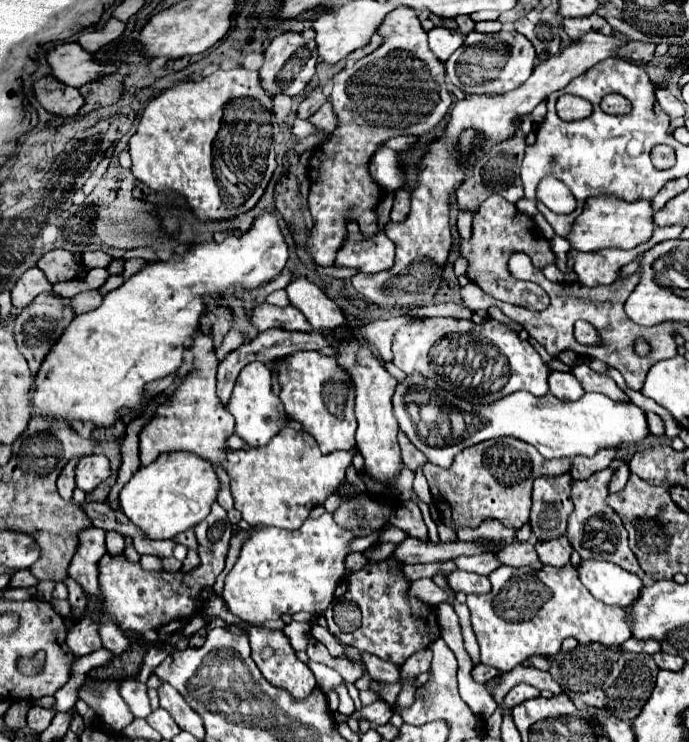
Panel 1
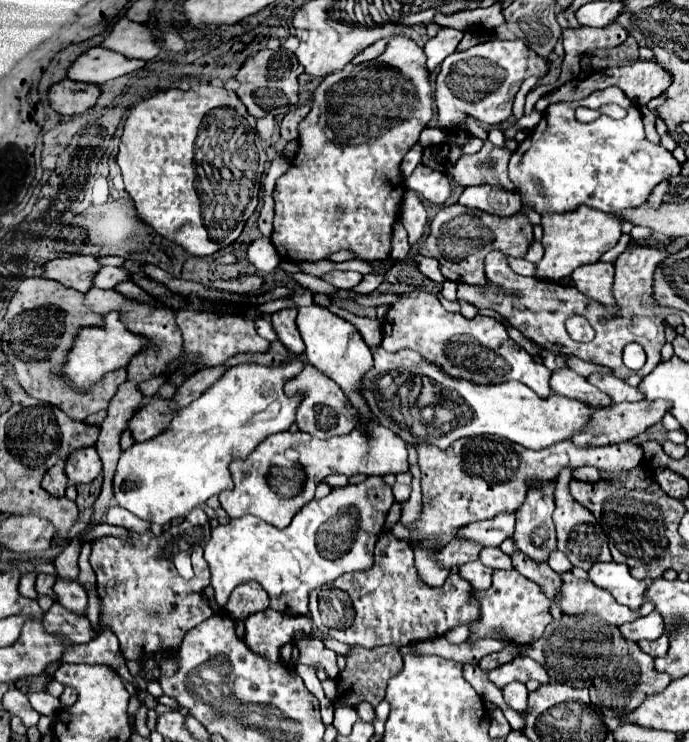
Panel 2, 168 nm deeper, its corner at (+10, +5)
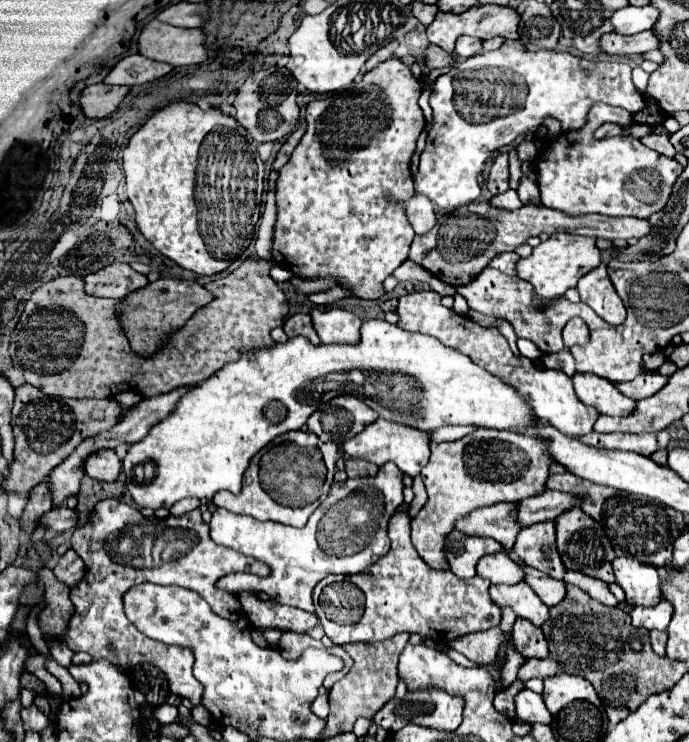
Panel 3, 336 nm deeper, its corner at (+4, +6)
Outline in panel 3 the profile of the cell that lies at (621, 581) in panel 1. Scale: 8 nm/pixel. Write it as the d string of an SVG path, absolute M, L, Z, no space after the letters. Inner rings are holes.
M617 557L613 561L617 585L625 591L629 605L657 605L661 595L661 579L657 575L655 565L641 563L635 557Z

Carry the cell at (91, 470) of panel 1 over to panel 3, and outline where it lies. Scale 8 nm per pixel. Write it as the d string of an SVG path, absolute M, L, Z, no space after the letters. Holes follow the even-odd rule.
M113 449L95 451L87 457L85 475L89 475L91 479L111 483L111 481L117 481L119 473L121 473L121 459L117 457L117 453Z

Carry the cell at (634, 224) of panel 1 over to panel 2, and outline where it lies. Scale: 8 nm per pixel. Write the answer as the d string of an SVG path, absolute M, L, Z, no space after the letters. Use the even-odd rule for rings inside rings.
M579 206L573 212L565 214L545 214L541 218L543 226L543 248L545 254L541 262L537 262L535 276L541 280L559 282L561 278L571 276L577 266L597 262L607 250L611 250L619 238L623 236L623 218L619 214L607 214L589 206Z

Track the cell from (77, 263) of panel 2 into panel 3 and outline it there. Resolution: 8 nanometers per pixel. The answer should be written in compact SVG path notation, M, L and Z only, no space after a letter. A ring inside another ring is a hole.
M113 263L97 273L91 273L85 277L87 293L97 297L127 297L137 289L143 289L147 285L147 277L133 271L125 263Z

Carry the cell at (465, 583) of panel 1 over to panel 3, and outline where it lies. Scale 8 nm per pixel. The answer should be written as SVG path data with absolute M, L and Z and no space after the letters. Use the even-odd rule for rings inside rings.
M503 551L479 559L477 575L489 579L491 583L505 583L505 585L517 585L525 579L523 565Z

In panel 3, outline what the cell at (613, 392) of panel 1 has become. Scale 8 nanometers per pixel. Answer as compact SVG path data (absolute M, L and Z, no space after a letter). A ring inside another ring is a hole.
M649 373L649 375L645 375L645 377L633 379L631 383L619 383L617 389L619 389L623 395L627 395L627 397L639 401L639 399L651 397L651 395L655 395L657 391L661 391L661 387L665 387L667 381L669 381L667 375Z

